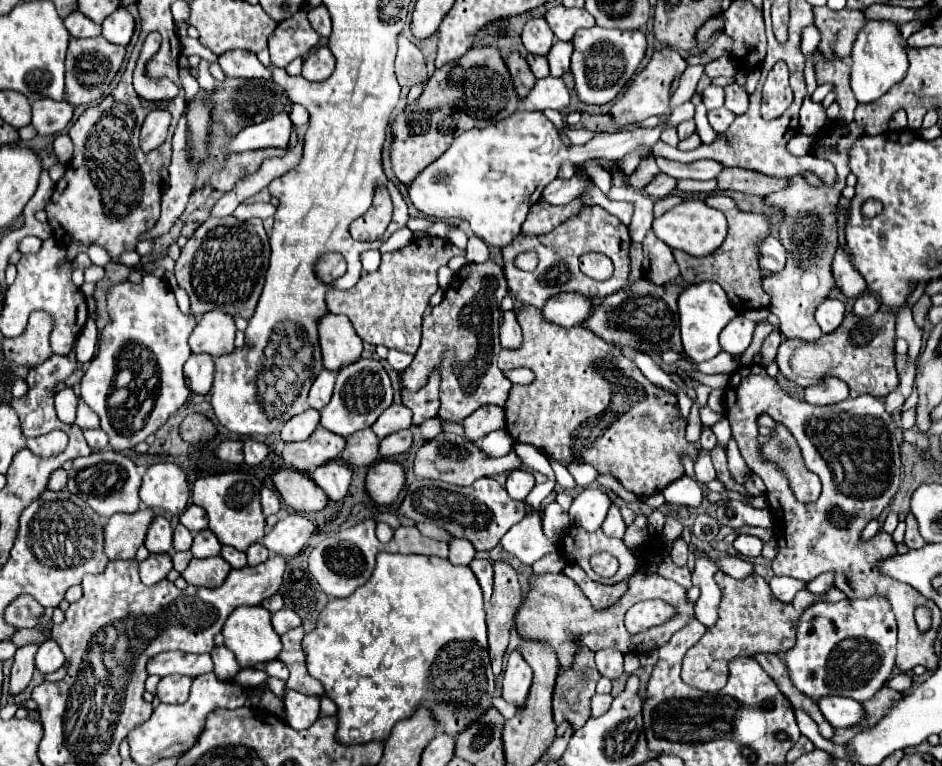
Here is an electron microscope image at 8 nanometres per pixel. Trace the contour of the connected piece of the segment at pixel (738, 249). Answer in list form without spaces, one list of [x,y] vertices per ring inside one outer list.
[[[710,194],[706,198],[706,204],[724,212],[724,216],[728,218],[728,236],[722,242],[722,246],[706,258],[694,258],[682,250],[674,250],[674,258],[680,266],[682,278],[688,284],[696,284],[702,280],[718,282],[726,290],[732,306],[742,306],[744,312],[770,306],[770,296],[766,296],[764,288],[762,288],[764,270],[760,270],[760,264],[758,264],[760,242],[764,242],[764,238],[768,238],[768,234],[770,234],[768,216],[762,212],[742,212],[742,210],[738,210],[736,202],[724,194]]]

